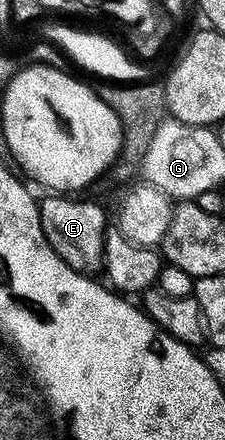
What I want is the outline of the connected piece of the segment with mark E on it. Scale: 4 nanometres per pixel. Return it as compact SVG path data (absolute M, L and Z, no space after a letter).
M45 196L41 198L41 227L51 248L73 270L96 275L105 264L105 210L97 202L80 202L77 196Z

